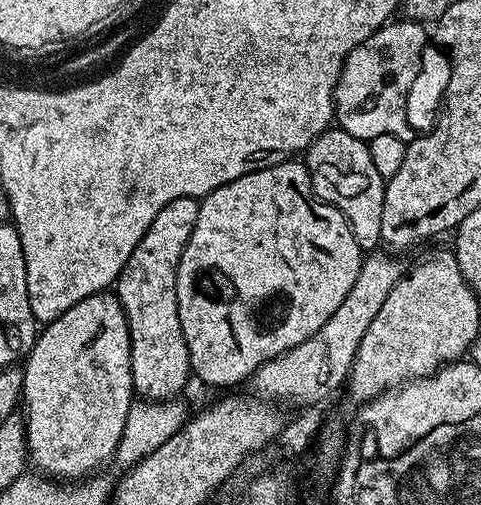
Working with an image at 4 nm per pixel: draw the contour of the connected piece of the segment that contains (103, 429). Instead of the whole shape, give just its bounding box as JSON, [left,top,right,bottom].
[22,291,137,482]

